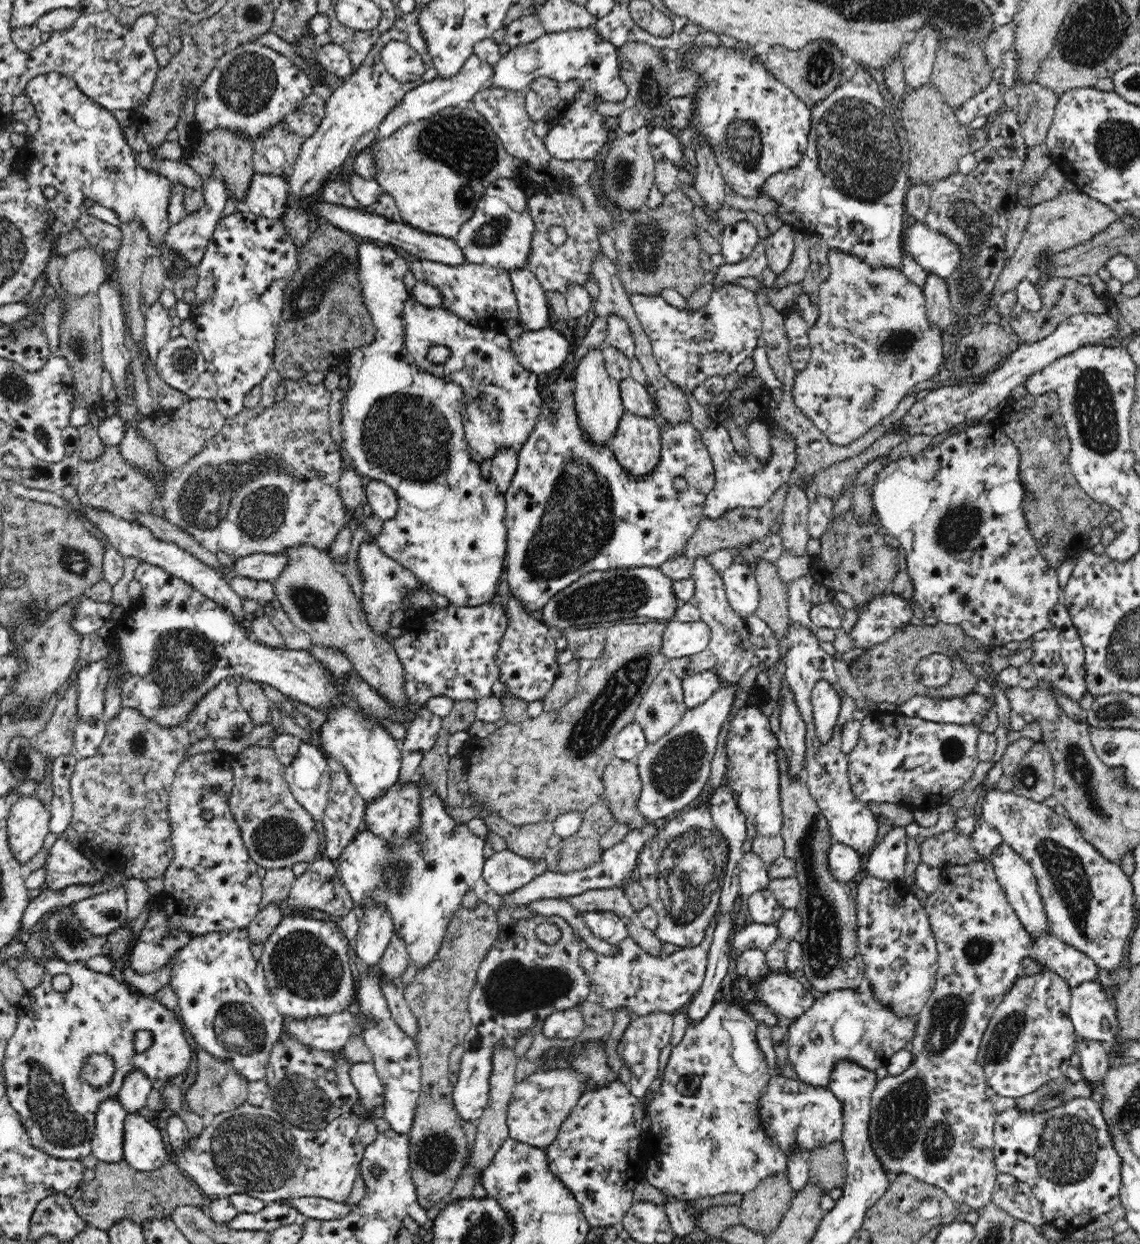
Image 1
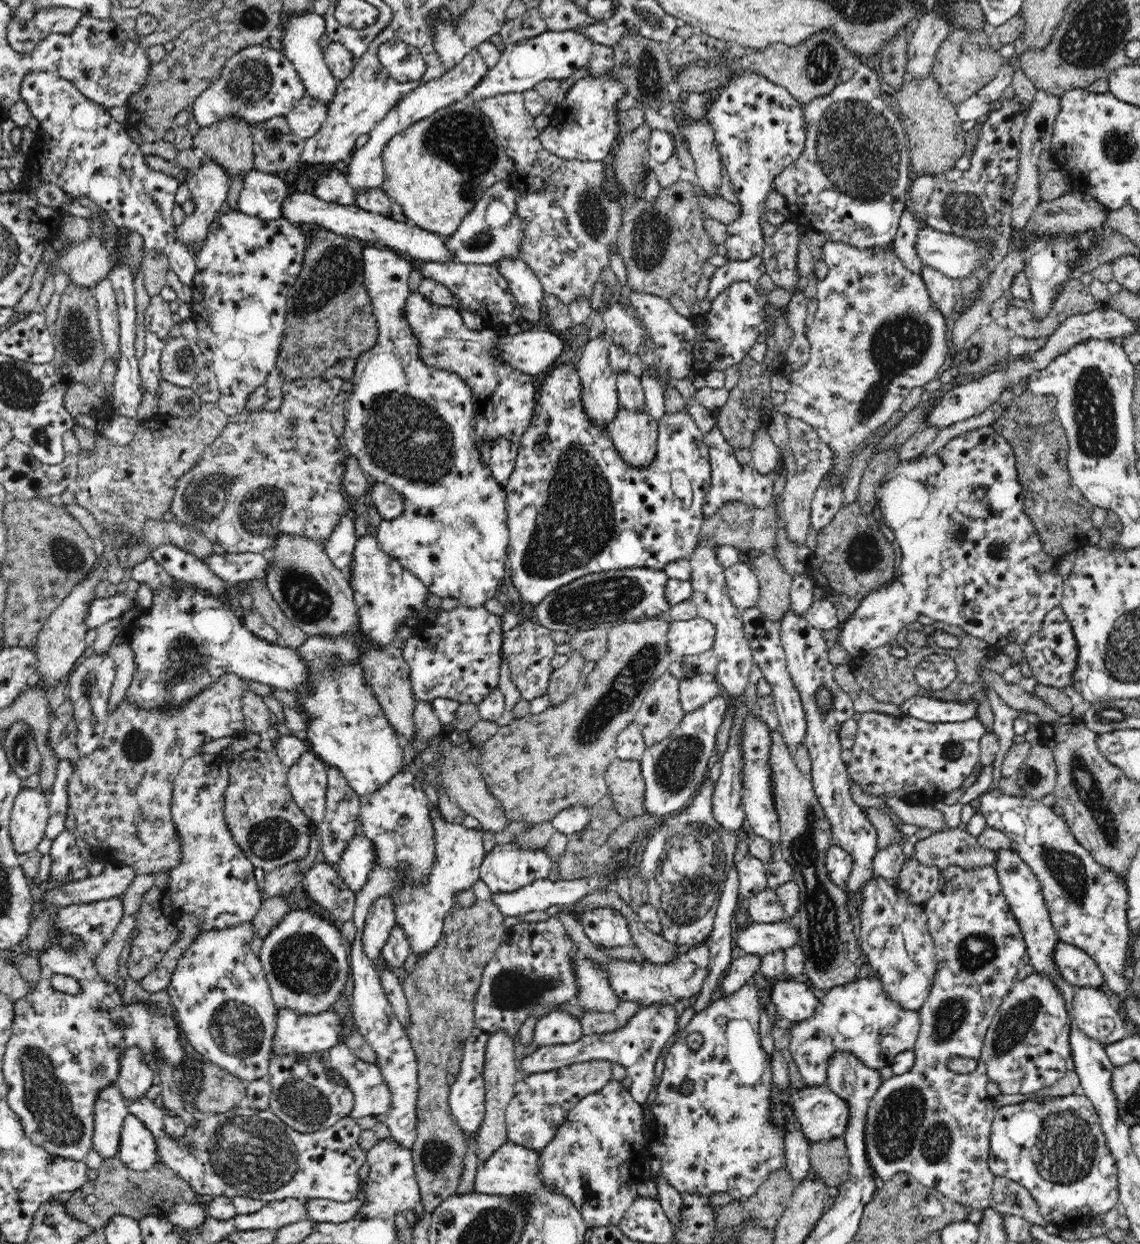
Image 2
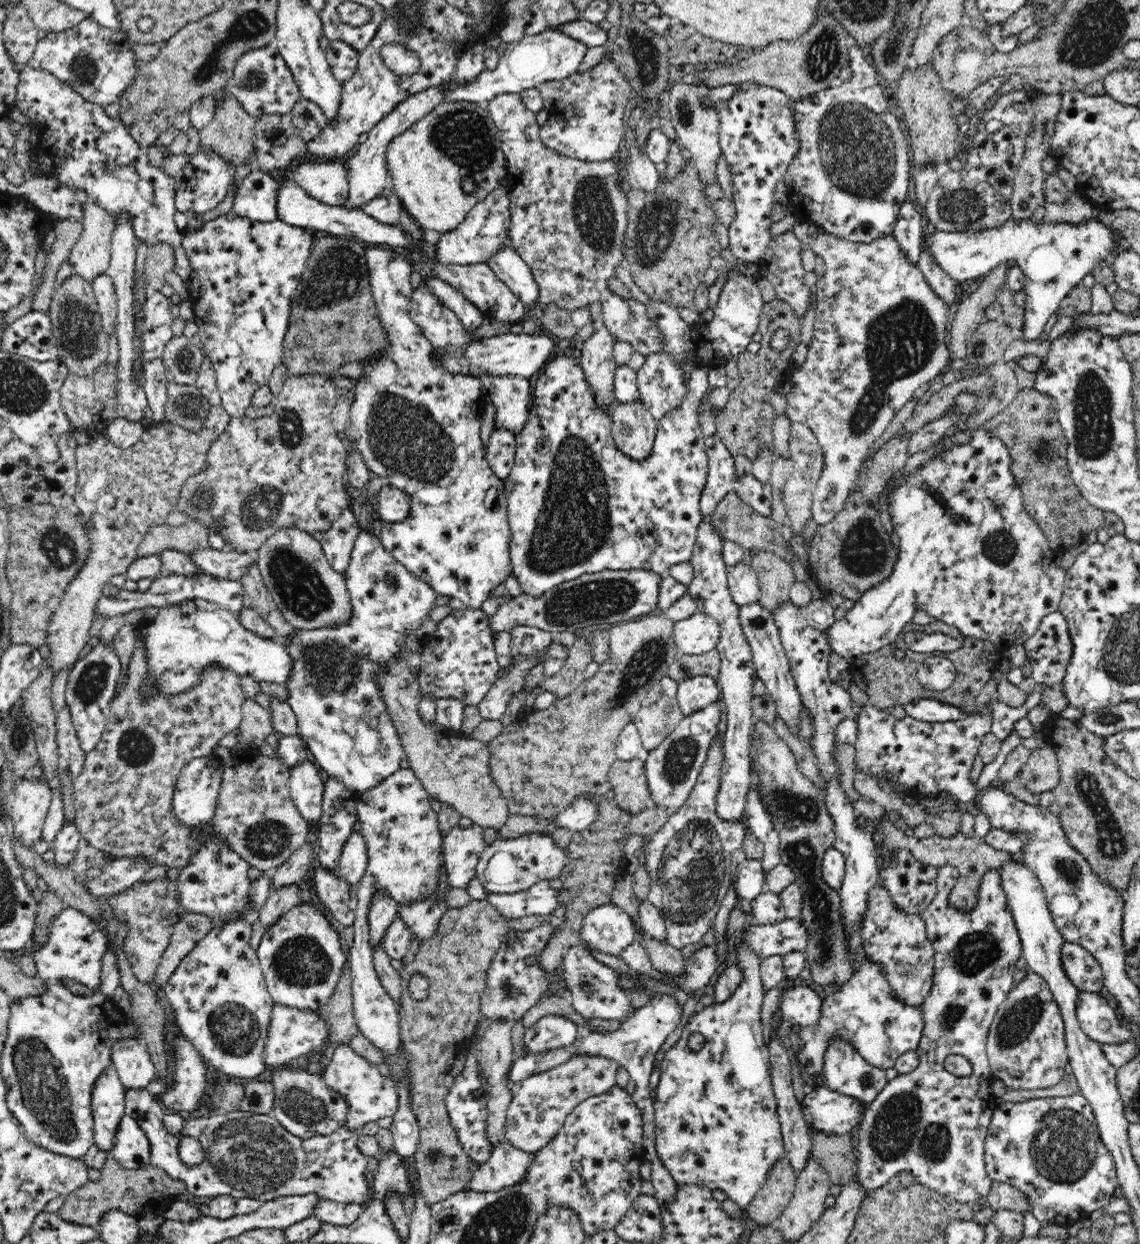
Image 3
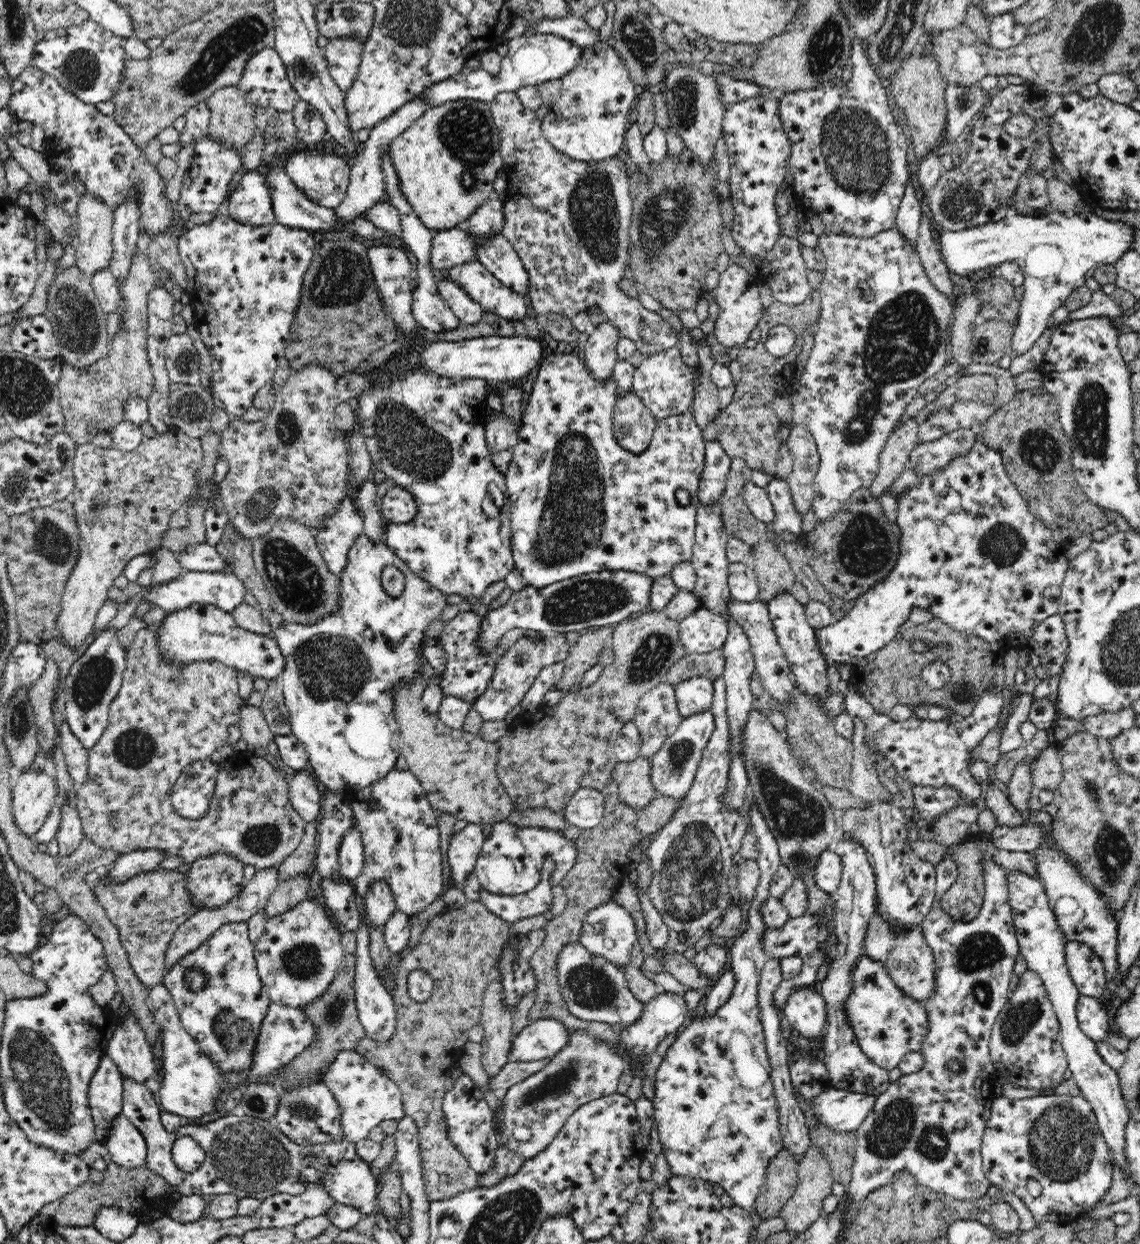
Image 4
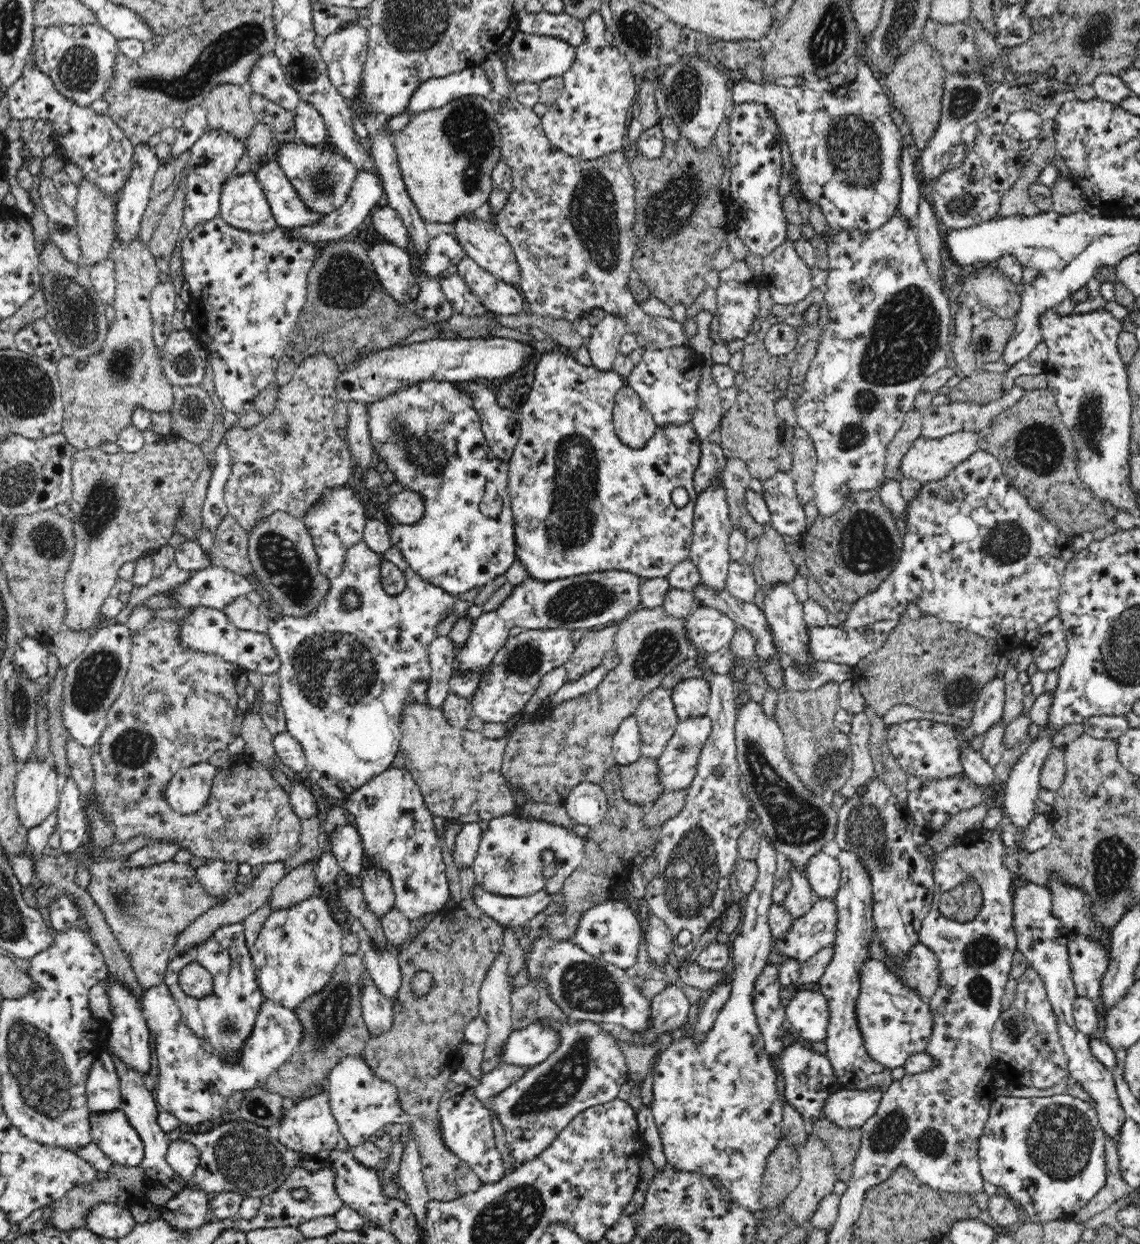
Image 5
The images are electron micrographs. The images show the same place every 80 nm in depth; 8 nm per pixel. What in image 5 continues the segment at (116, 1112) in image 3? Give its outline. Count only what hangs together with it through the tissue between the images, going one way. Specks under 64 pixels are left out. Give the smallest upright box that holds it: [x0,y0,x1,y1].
[85,1050,119,1112]

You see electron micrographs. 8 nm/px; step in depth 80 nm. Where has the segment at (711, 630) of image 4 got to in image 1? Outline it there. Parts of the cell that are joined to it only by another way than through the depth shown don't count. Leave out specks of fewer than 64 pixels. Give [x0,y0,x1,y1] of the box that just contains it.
[661,620,710,660]

